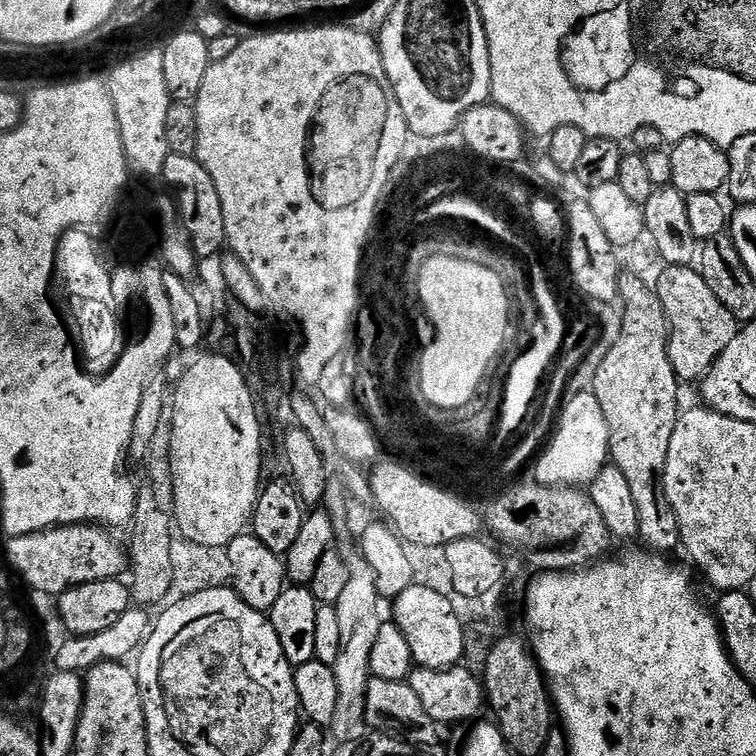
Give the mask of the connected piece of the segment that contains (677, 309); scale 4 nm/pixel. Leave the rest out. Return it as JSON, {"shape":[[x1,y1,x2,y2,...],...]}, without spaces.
{"shape":[[668,266,663,269,665,272,660,276,658,291,660,301,668,315,668,353,670,354,670,366,674,366,674,374,677,380,687,382,687,380,703,381,704,376,714,366,717,358,730,346,730,342,735,338,738,331,738,321,718,298,714,298,714,290,706,286,706,282,700,277,699,271,695,267,689,266]]}

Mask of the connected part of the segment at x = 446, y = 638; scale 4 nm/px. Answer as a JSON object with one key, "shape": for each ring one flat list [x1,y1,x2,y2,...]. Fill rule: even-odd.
{"shape":[[411,584,394,599,392,618,406,636,415,665,428,669,446,669,463,661,465,625,456,616,448,597,430,588]]}

